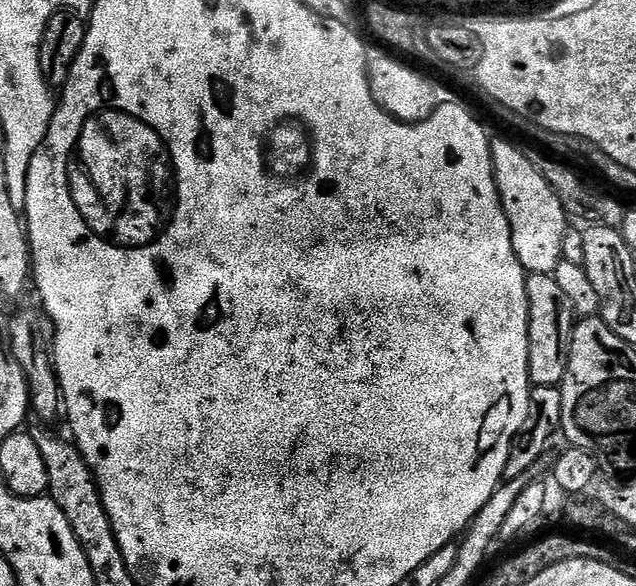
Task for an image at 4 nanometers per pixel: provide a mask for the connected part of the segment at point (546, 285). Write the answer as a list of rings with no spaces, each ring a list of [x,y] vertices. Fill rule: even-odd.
[[[550,272],[528,276],[528,378],[537,388],[554,388],[564,383],[574,317],[569,300]]]

